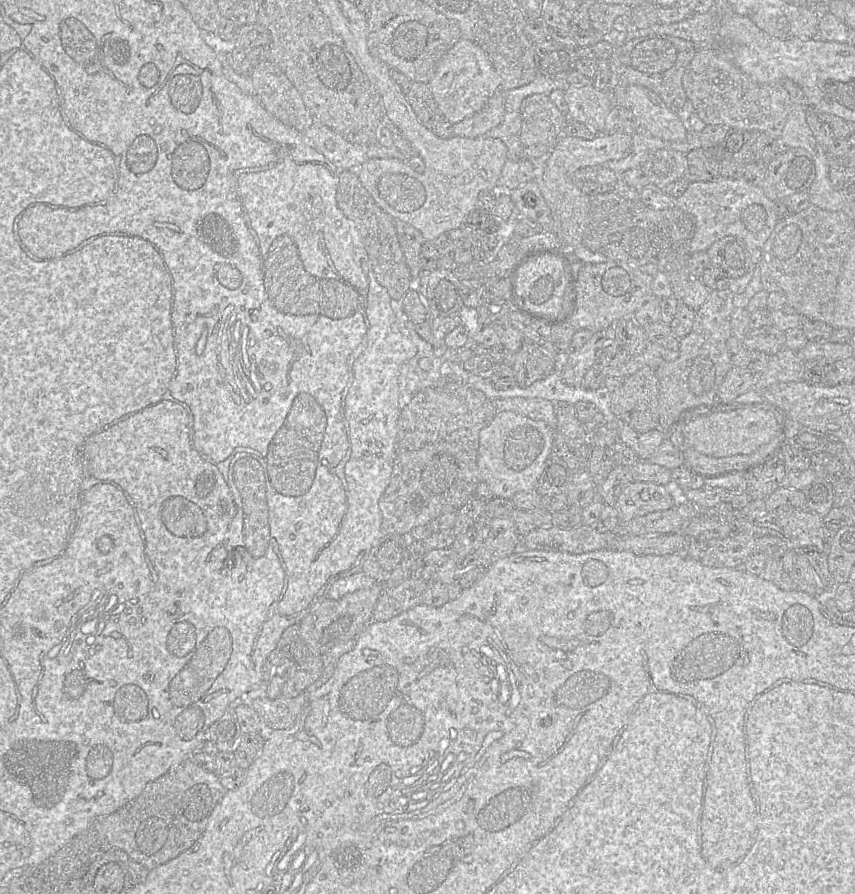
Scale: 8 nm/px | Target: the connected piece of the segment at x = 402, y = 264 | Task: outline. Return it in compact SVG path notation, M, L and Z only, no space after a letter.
M355 170L340 171L336 200L344 215L356 224L376 280L387 289L394 302L401 302L405 294L415 286L415 280L399 244L394 219L375 203Z

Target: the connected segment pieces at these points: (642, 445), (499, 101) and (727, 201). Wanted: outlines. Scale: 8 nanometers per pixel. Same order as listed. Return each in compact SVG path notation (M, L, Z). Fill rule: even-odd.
M618 419L617 424L619 427L619 441L629 446L637 454L639 460L643 461L648 461L654 455L667 435L667 432L660 428L638 433L622 420Z
M499 90L488 100L482 110L453 125L454 136L482 137L487 131L500 124L504 112L504 93Z
M719 176L711 181L690 182L684 193L676 198L676 207L696 220L691 254L707 251L716 241L732 236L744 242L755 265L759 263L764 244L778 221L775 201L764 195L761 185L749 183L745 178Z

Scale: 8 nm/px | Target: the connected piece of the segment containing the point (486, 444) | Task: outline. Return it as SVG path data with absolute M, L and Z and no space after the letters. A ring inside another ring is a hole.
M512 411L498 412L479 434L477 467L493 497L511 499L516 493L535 490L544 464L552 454L554 431L545 423Z

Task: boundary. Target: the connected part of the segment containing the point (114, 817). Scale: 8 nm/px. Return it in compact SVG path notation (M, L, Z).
M186 759L146 784L134 800L100 819L108 843L125 851L148 870L191 847L206 828L208 818L227 790L213 772Z

